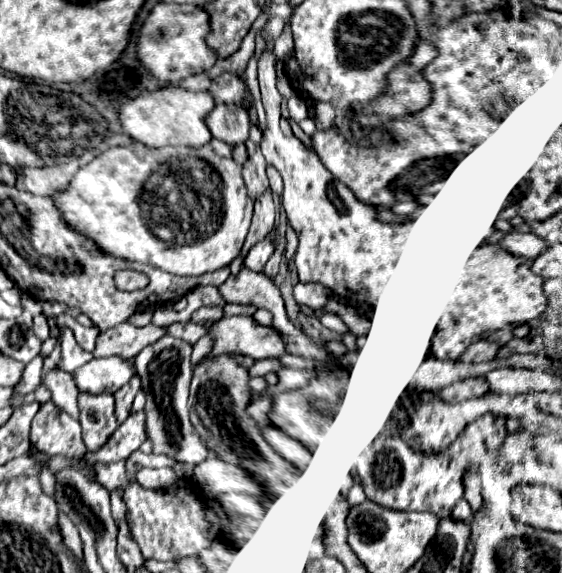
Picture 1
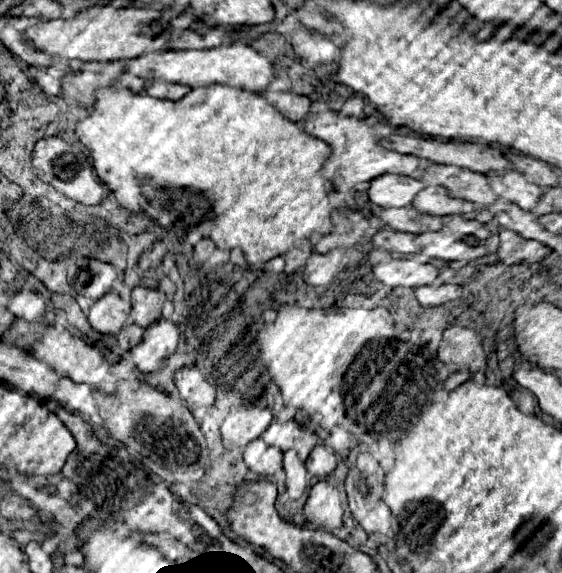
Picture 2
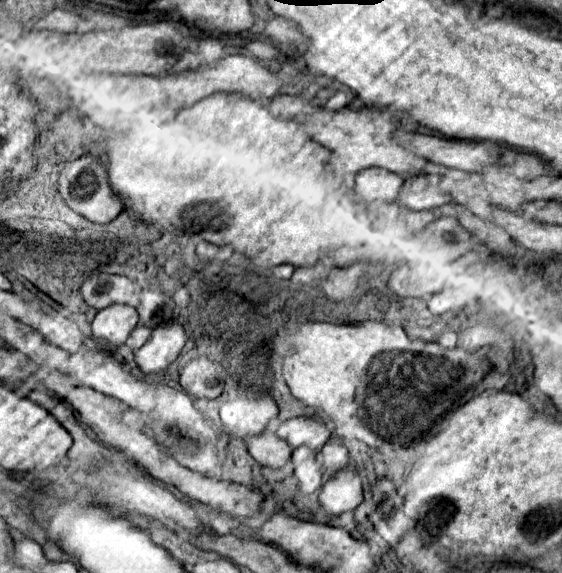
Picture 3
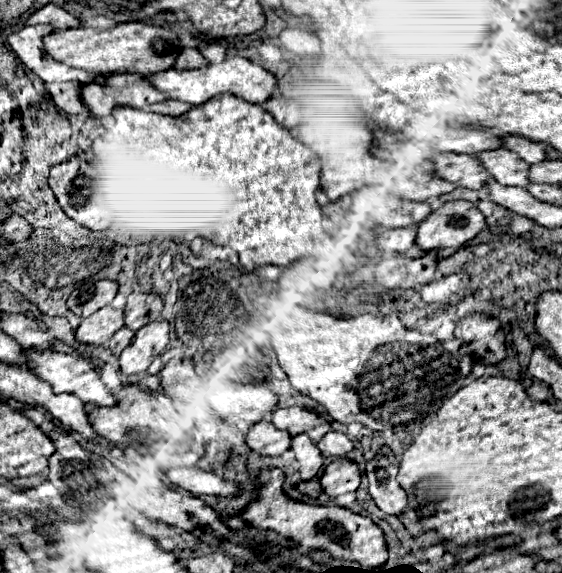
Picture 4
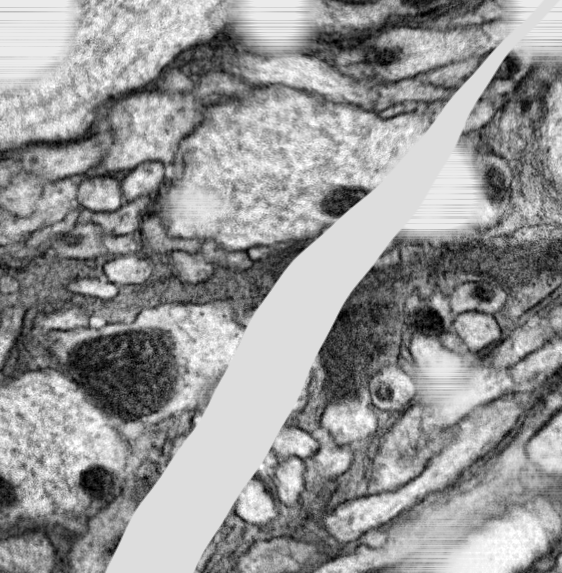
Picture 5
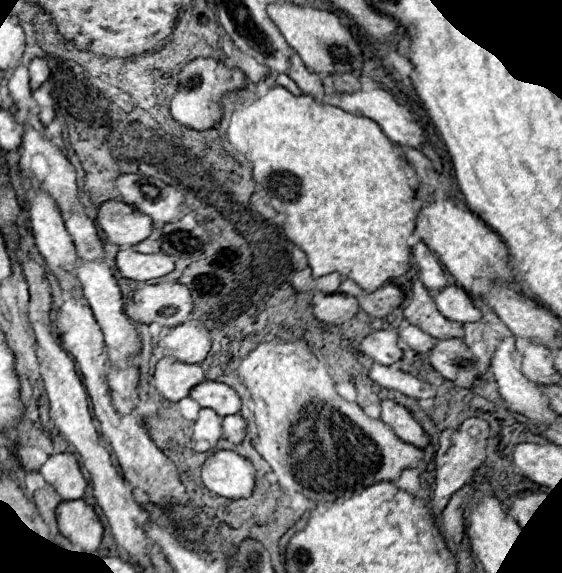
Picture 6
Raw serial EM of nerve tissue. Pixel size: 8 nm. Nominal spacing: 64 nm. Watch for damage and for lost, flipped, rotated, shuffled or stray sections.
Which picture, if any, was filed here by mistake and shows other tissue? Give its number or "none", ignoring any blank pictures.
1

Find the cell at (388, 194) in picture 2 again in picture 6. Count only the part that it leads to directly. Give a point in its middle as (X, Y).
(433, 274)

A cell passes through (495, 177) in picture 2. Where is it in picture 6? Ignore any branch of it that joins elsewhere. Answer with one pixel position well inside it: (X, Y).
(538, 361)

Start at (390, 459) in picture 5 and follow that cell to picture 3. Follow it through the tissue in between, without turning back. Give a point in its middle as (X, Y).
(177, 427)

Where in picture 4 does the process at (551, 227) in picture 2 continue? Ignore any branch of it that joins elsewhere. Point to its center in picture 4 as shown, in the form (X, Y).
(559, 195)

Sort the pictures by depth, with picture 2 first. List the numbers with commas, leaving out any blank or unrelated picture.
2, 4, 3, 5, 6

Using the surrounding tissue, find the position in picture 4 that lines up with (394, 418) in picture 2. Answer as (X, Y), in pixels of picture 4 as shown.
(409, 412)

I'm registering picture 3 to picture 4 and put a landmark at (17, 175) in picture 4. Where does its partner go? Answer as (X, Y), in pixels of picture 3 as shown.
(19, 171)

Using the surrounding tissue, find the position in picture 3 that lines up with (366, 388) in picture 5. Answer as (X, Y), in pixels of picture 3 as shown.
(229, 376)

